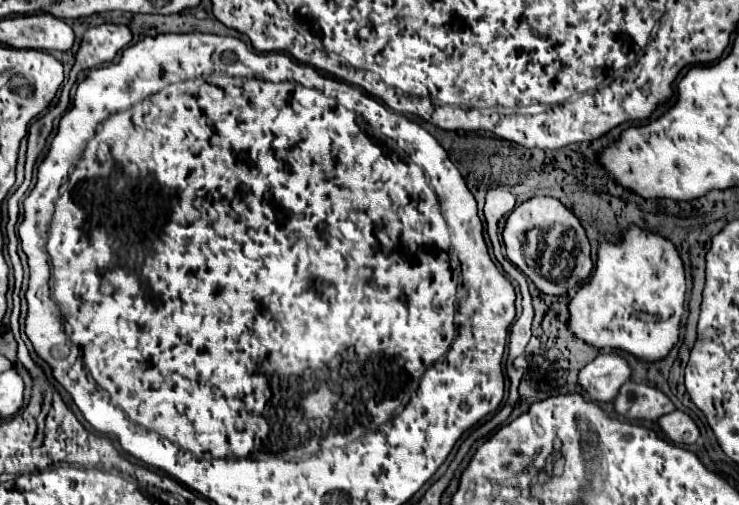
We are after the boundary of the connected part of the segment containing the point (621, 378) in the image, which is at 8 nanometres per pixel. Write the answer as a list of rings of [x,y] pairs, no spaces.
[[[617,352],[599,354],[591,364],[579,370],[577,384],[593,402],[609,402],[617,396],[621,384],[629,380],[629,364]]]

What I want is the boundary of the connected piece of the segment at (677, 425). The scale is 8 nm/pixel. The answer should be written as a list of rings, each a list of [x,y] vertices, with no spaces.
[[[669,412],[657,420],[663,436],[675,444],[693,444],[699,438],[699,428],[685,412]]]

